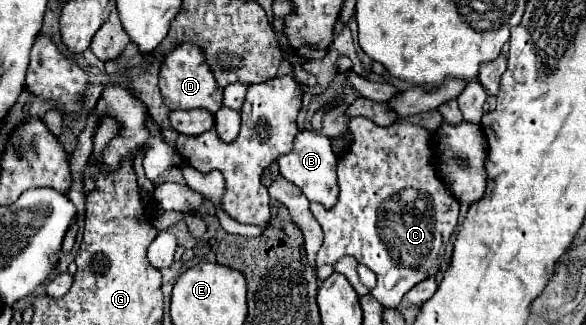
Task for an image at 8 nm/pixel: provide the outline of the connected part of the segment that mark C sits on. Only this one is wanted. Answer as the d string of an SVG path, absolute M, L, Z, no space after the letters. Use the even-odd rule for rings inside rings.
M354 117L348 123L354 141L350 151L338 161L338 203L332 209L326 209L320 203L310 203L312 215L322 225L324 243L316 255L316 267L334 265L340 257L352 255L358 263L364 263L378 277L376 287L370 291L384 307L396 309L402 297L420 281L436 277L444 249L458 225L458 201L444 189L444 183L434 171L434 147L432 133L426 129L396 121L388 127L380 127L366 117ZM414 201L424 201L424 211L414 207Z

